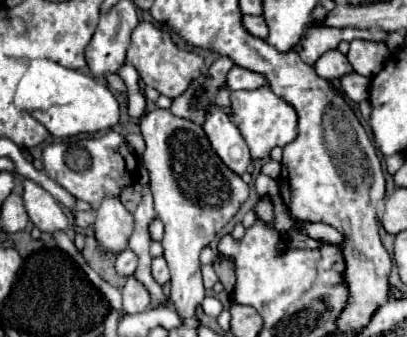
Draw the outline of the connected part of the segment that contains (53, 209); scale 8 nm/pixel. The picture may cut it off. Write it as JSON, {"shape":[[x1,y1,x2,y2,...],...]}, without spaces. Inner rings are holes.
{"shape":[[25,179,21,197,25,203,27,215,35,227,39,227,41,231,51,231,51,233,53,231,67,231,69,219,65,217,61,205,39,183]]}

